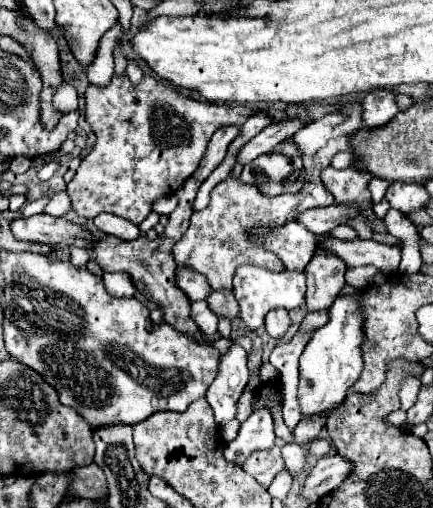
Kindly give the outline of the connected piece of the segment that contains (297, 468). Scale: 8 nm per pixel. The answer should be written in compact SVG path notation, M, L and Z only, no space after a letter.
M284 445L282 447L282 457L284 457L284 463L288 467L288 471L292 475L300 475L306 467L306 461L308 461L308 447L306 445Z

